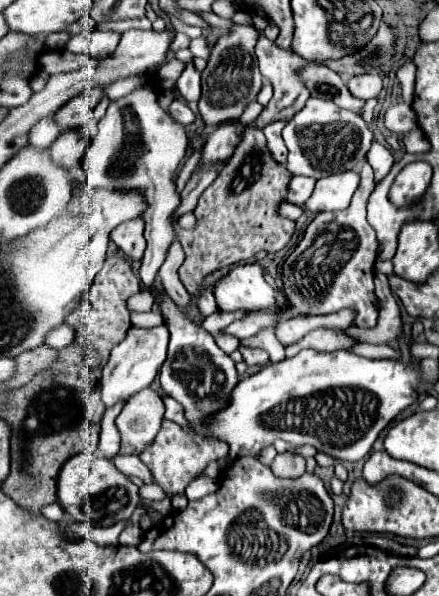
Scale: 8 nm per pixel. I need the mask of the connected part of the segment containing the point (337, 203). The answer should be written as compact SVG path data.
M344 171L338 175L330 175L316 181L314 193L306 201L306 209L310 213L322 211L340 211L350 205L350 199L358 187L358 171Z

